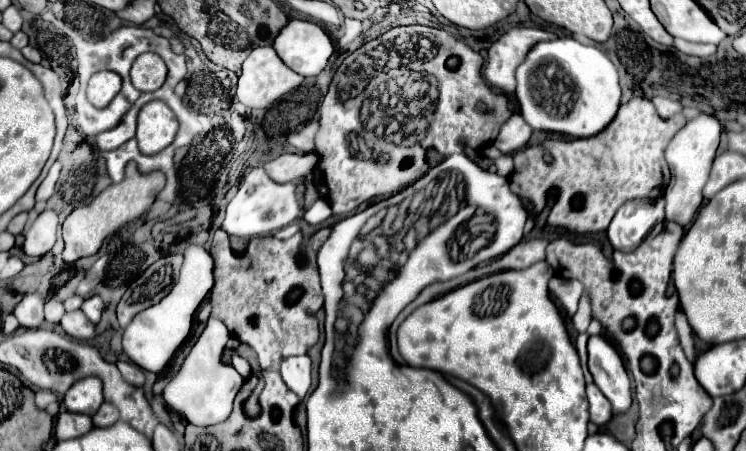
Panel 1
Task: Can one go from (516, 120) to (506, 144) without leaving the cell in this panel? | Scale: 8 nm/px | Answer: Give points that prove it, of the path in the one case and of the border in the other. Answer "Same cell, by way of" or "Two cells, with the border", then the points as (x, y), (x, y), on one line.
Same cell, by way of (512, 133)

